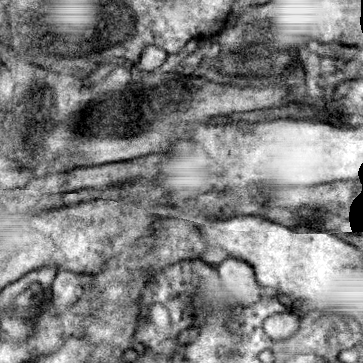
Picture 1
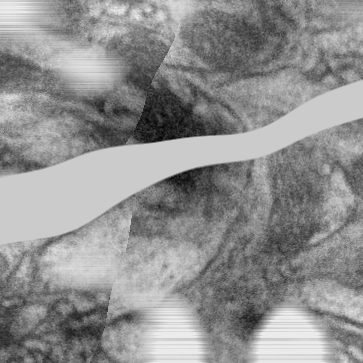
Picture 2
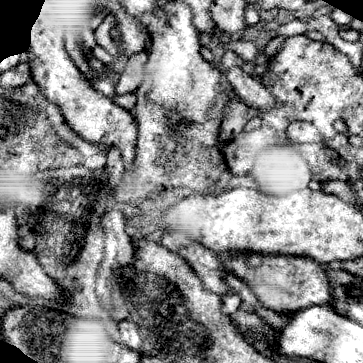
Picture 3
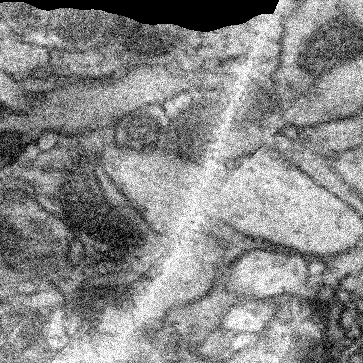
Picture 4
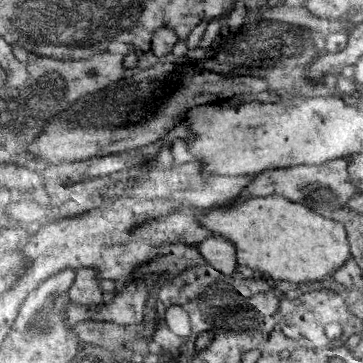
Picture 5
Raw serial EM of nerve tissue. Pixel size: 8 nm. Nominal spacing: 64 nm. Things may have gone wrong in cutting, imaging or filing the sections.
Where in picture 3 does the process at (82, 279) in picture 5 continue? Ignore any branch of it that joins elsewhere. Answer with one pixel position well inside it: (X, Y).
(133, 77)

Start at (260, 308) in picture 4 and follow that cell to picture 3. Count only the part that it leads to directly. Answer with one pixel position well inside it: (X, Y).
(254, 93)

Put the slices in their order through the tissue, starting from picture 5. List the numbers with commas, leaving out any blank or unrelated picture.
5, 1, 3, 2, 4

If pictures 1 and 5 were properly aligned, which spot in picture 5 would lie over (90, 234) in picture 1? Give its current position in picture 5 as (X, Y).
(105, 240)

